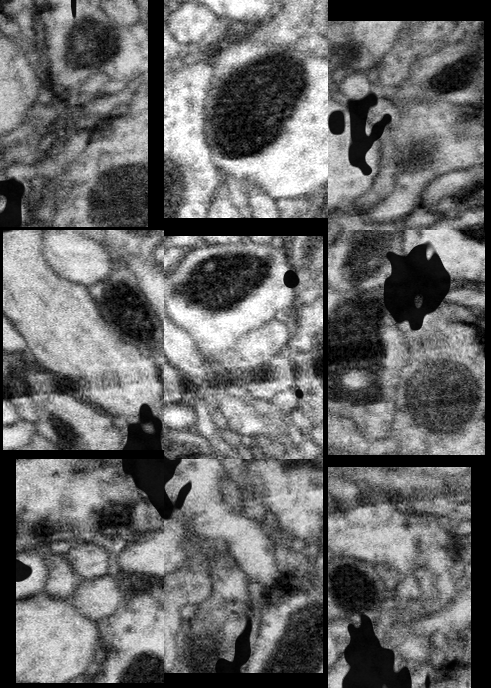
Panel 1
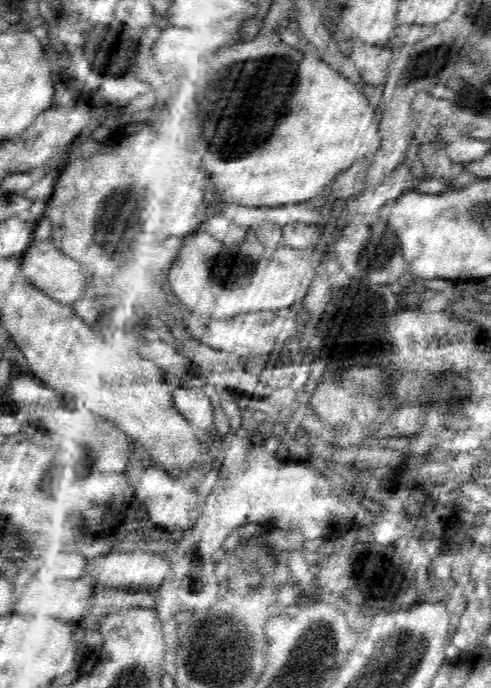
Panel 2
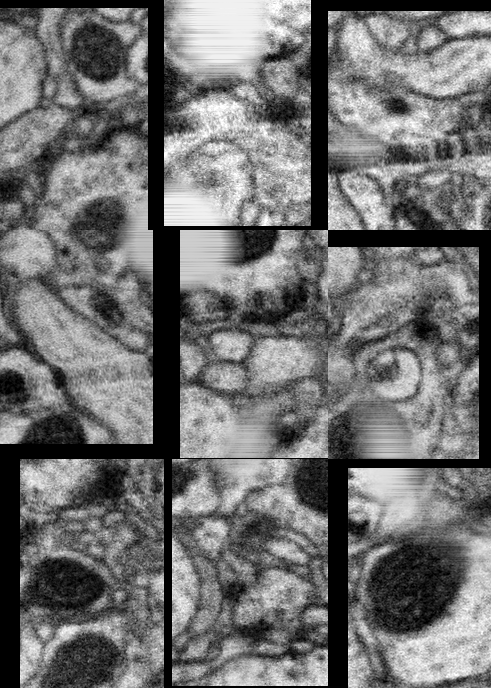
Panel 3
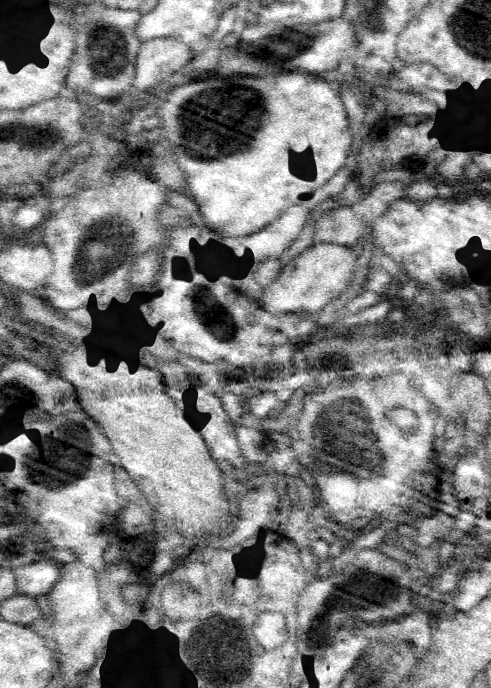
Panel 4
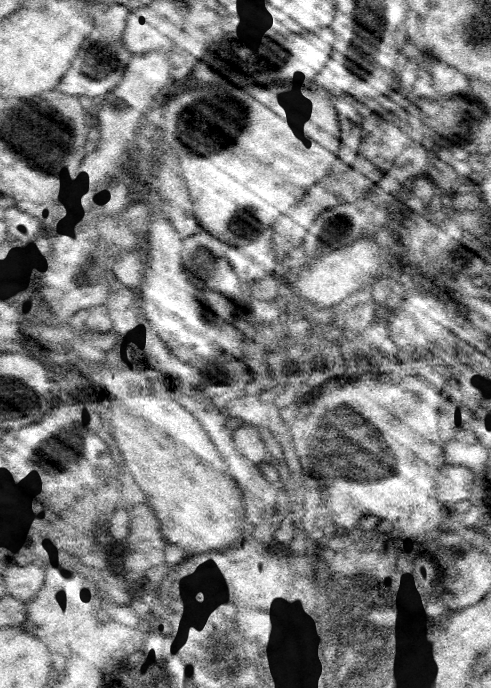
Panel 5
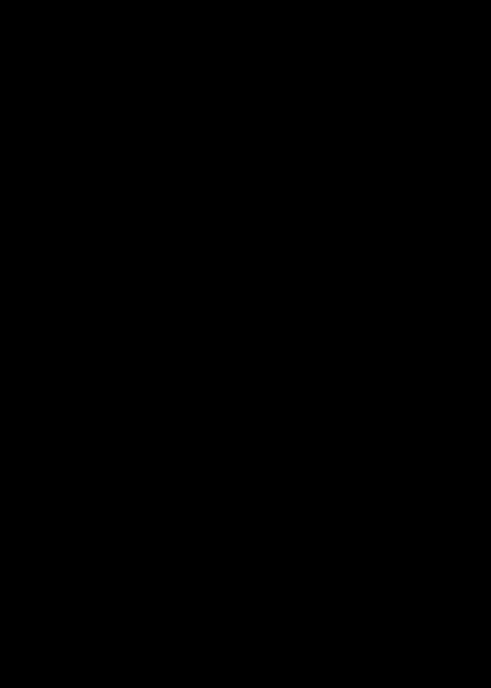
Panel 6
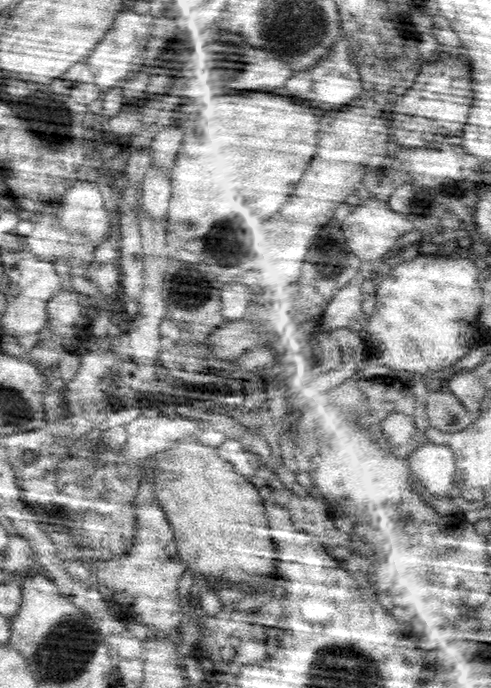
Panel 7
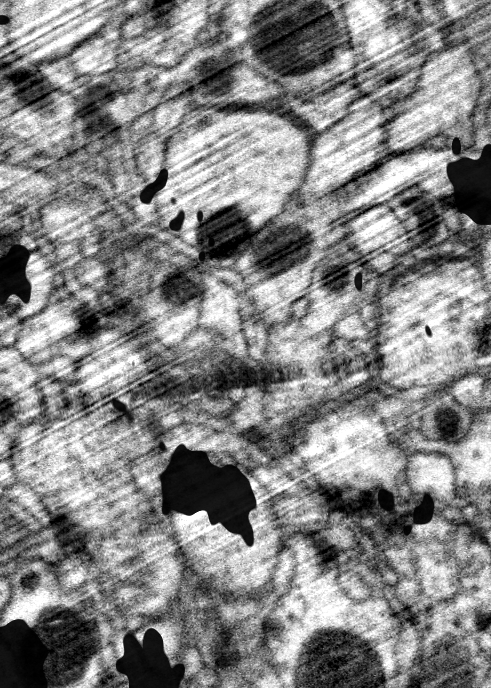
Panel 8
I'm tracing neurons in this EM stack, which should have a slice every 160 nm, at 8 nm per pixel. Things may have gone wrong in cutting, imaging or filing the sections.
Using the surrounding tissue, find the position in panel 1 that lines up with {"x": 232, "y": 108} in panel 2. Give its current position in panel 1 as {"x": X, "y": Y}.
{"x": 231, "y": 105}

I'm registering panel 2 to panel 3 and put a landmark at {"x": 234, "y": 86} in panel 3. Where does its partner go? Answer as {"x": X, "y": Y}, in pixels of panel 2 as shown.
{"x": 417, "y": 311}

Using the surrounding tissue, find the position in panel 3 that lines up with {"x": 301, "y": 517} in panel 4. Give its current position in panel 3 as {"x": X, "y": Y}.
{"x": 453, "y": 305}

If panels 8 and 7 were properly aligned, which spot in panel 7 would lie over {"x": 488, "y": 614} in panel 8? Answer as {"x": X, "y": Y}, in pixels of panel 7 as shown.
{"x": 484, "y": 604}

